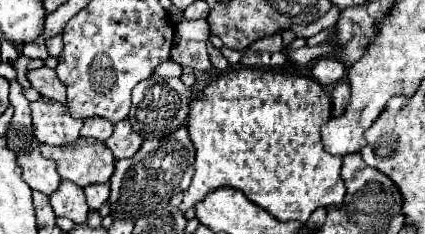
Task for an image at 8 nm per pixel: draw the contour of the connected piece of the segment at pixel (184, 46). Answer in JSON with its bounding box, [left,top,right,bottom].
[171,37,212,71]

